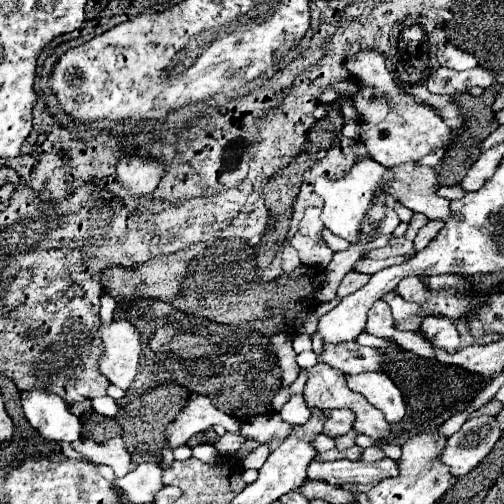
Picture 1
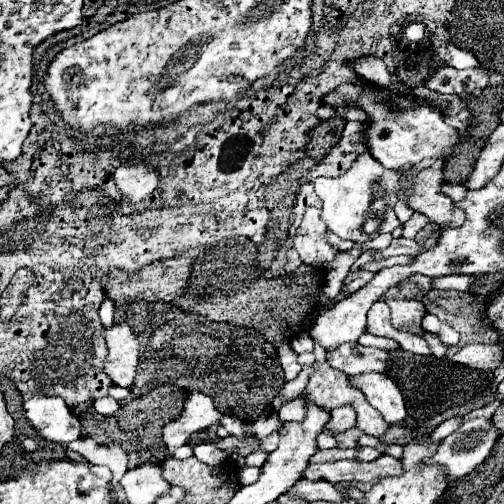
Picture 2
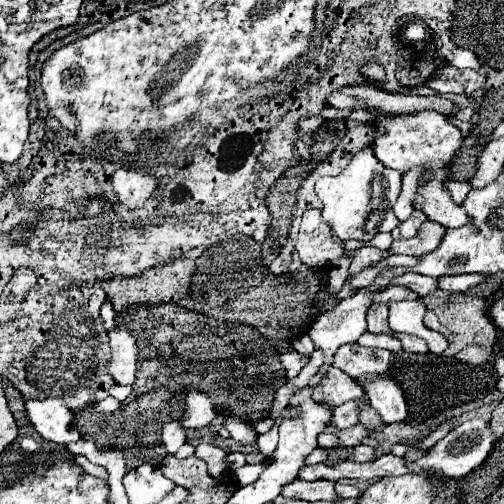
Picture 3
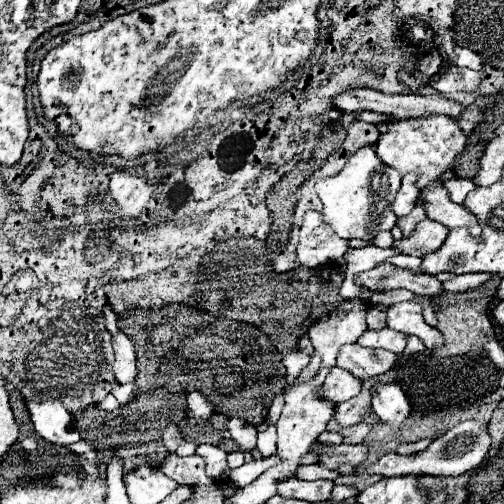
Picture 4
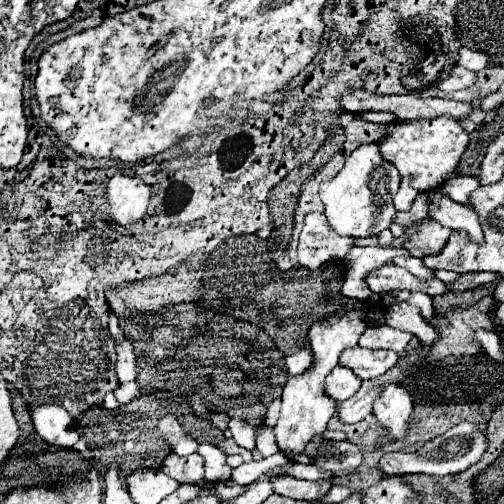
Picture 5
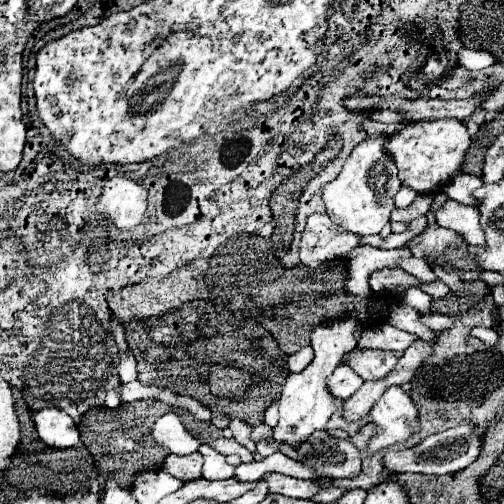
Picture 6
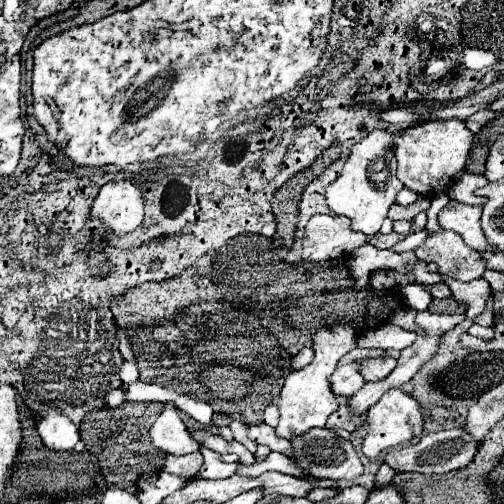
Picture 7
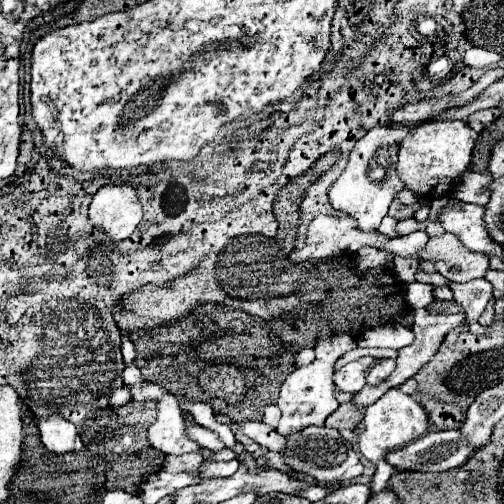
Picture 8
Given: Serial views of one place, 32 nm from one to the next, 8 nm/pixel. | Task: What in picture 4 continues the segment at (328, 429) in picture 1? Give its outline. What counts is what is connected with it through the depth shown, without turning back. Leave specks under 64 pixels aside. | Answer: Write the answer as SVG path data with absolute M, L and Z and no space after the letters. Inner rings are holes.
M390 370L378 378L372 378L372 380L366 380L362 382L362 392L348 400L348 402L342 402L336 406L336 412L334 412L334 420L340 424L340 426L352 426L352 424L358 424L362 422L362 416L370 410L370 400L372 400L372 392L370 392L370 386L376 384L376 382L388 382L388 380L396 380L398 372L396 370Z

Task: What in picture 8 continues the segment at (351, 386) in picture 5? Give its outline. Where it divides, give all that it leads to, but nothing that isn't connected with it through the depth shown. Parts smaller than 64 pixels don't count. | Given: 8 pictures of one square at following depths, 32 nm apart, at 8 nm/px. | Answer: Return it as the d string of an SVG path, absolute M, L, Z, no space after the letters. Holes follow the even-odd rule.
M366 356L366 358L354 360L354 362L344 364L342 368L338 368L334 372L334 386L336 386L336 390L338 392L346 392L346 394L358 392L366 384L366 370L374 364L374 360L376 358Z

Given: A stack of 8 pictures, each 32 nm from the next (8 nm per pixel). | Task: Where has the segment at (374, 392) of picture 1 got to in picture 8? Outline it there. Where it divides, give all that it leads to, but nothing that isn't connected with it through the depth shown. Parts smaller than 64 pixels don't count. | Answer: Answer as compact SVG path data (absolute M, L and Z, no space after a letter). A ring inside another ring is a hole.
M392 388L392 390L388 390L378 402L374 402L372 406L366 408L364 420L360 422L360 424L362 424L362 434L356 436L354 432L344 430L344 438L350 440L350 442L356 438L360 452L362 452L370 462L374 462L374 464L378 466L370 484L371 495L386 488L392 476L392 466L384 460L384 456L388 454L388 450L392 450L394 446L406 446L406 444L410 444L412 440L424 436L424 434L426 434L426 428L428 428L428 420L430 420L428 412L426 412L412 396L404 394L400 388Z

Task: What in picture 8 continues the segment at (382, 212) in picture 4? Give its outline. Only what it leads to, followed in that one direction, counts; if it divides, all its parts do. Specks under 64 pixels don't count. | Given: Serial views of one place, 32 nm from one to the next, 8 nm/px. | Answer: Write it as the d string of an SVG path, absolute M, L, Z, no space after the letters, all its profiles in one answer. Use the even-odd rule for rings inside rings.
M376 126L364 138L360 138L348 158L346 168L340 178L328 188L328 200L336 212L344 212L356 220L356 228L372 232L380 226L386 216L394 196L404 188L404 182L398 180L396 162L398 162L398 142L412 130L412 126Z

